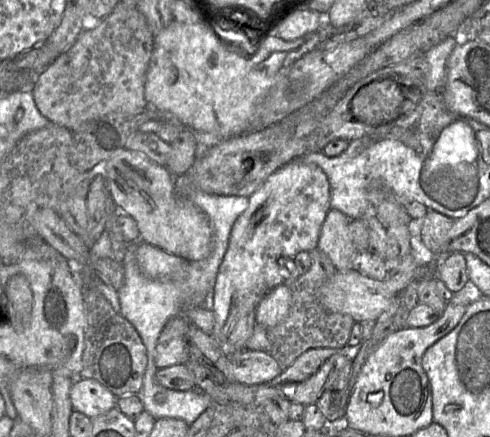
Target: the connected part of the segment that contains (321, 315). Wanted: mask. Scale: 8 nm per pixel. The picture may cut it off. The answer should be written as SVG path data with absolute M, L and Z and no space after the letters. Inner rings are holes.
M318 248L310 251L311 267L297 279L285 283L291 292L291 306L288 316L276 326L267 329L267 341L269 353L284 371L304 352L313 348L344 348L352 327L356 323L354 319L341 313L327 310L319 300L319 289L335 273L331 260Z

